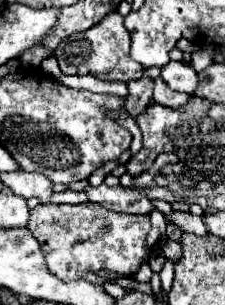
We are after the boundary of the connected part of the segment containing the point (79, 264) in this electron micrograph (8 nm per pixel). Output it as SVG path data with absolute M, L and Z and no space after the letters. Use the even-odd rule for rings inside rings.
M84 202L78 206L72 204L38 204L34 210L30 210L28 230L34 234L34 238L42 246L42 254L46 258L50 274L56 278L62 278L64 282L72 282L74 278L84 278L88 272L114 272L118 276L132 278L142 262L150 258L146 236L150 232L150 216L134 216L134 214L118 214L114 210L106 210L98 204Z

